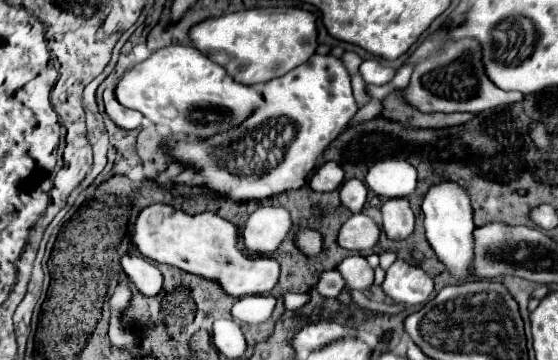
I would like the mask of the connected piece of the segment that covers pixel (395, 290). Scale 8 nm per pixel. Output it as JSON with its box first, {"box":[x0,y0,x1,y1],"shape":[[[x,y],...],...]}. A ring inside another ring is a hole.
{"box":[382,259,434,305],"shape":[[[396,259],[386,271],[382,289],[396,303],[418,305],[430,297],[434,289],[434,279],[426,271],[422,271],[418,265]]]}

